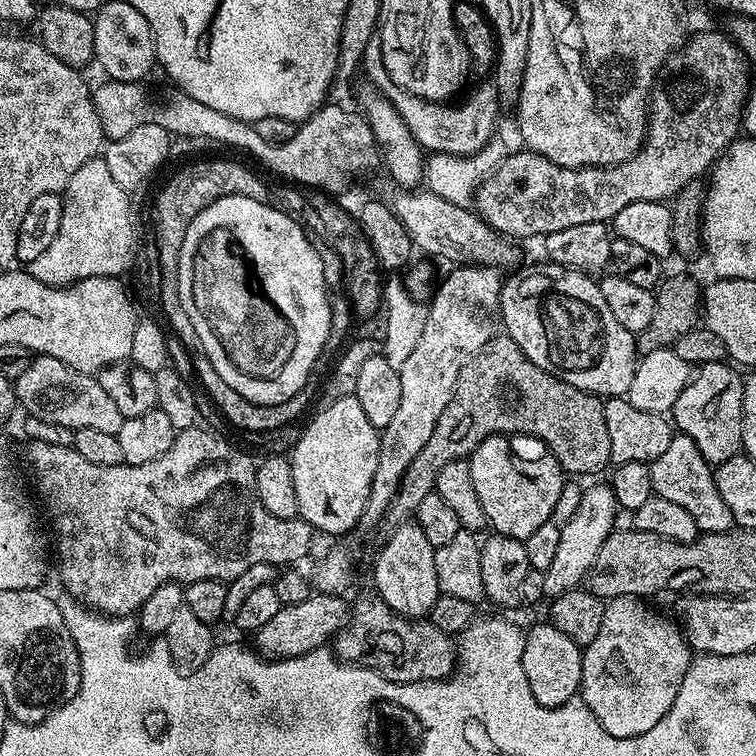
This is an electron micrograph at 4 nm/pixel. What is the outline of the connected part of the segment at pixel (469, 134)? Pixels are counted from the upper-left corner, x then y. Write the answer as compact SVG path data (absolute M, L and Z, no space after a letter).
M492 82L482 85L461 108L444 108L448 106L424 96L409 95L407 92L396 96L392 101L398 114L405 120L420 147L429 153L445 152L451 156L473 156L493 139L495 132L492 131L495 130L496 119L502 111L496 85Z

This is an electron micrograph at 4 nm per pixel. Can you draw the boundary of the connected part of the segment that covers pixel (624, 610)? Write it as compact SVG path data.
M619 596L607 601L602 614L602 626L598 629L594 642L583 645L582 648L582 674L585 678L604 676L600 680L600 704L604 708L597 707L595 714L600 719L602 730L619 740L646 734L646 730L658 726L658 722L666 718L670 706L674 706L674 698L678 698L678 687L675 683L652 684L652 676L682 677L694 659L694 653L684 638L681 625L675 619L672 621L664 616L655 616L644 604L647 603L641 602L635 596Z

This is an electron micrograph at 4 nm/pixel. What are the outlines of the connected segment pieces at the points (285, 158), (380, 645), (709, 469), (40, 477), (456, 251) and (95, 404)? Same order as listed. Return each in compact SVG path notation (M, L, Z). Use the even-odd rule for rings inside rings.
M105 79L103 83L97 88L95 85L91 89L91 94L94 110L98 112L98 122L102 122L102 130L108 140L126 138L126 134L130 134L130 130L138 130L138 126L154 123L162 126L167 132L171 132L176 138L189 136L192 140L213 140L216 144L229 144L232 148L241 148L244 152L250 152L254 159L261 160L270 171L277 172L280 175L277 177L288 182L295 182L300 186L309 184L307 187L312 190L344 188L347 186L348 180L370 171L375 164L381 163L380 149L376 145L376 138L371 132L371 126L359 111L351 112L350 109L343 108L340 104L325 103L313 116L309 116L297 127L294 138L290 138L290 142L282 142L282 146L270 146L270 142L264 141L251 123L238 118L230 118L230 114L222 114L219 110L213 110L211 106L197 102L195 98L190 98L179 90L173 91L173 96L166 97L161 104L155 104L151 94L143 88L145 86L143 83L124 84L120 80L110 79Z
M379 598L360 600L351 609L348 621L334 637L334 652L345 664L374 670L396 684L423 680L447 680L456 671L458 648L453 637L424 618L400 616Z
M683 434L673 435L670 447L656 460L651 461L650 467L653 493L676 503L677 506L683 506L694 517L701 533L732 531L736 524L734 514L730 514L730 506L722 502L713 465L706 458L702 458L702 450L694 446L694 438Z
M203 426L177 431L170 450L162 458L154 458L154 462L142 462L142 466L126 463L98 466L67 444L32 440L29 445L28 460L56 535L54 552L60 555L63 591L101 616L139 613L146 598L163 584L175 582L187 586L199 580L227 582L250 570L250 566L258 566L258 562L296 566L299 560L307 558L312 548L314 530L309 524L299 518L274 518L258 502L257 461Z
M400 190L390 200L390 207L396 217L406 226L413 245L432 256L453 260L456 266L482 264L497 270L512 268L520 260L520 252L509 237L490 227L471 207L463 208L438 194L427 190Z
M33 355L30 366L22 373L22 378L15 380L14 387L19 407L25 408L32 420L73 430L103 430L106 434L116 434L122 430L124 415L108 397L106 390L102 390L99 379L95 375L66 366L66 362L58 362L58 358Z

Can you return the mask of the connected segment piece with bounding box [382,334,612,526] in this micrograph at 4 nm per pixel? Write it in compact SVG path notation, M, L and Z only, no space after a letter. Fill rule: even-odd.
M496 334L462 366L449 405L438 419L434 434L401 478L400 489L394 494L383 523L395 526L413 519L418 502L436 491L438 470L442 470L446 462L471 457L472 451L486 438L512 432L541 440L536 442L571 475L572 472L576 476L600 472L609 467L612 458L604 400L593 392L570 386L570 382L542 370L542 366L534 366L508 335Z

